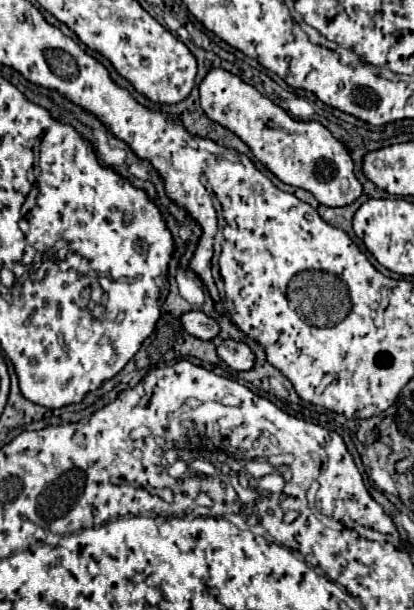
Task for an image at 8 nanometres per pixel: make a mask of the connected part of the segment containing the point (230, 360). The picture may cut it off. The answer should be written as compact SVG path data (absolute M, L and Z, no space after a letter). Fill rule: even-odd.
M226 339L220 345L216 345L216 353L228 367L232 367L236 371L248 371L254 367L254 355L252 355L250 347L242 341Z

